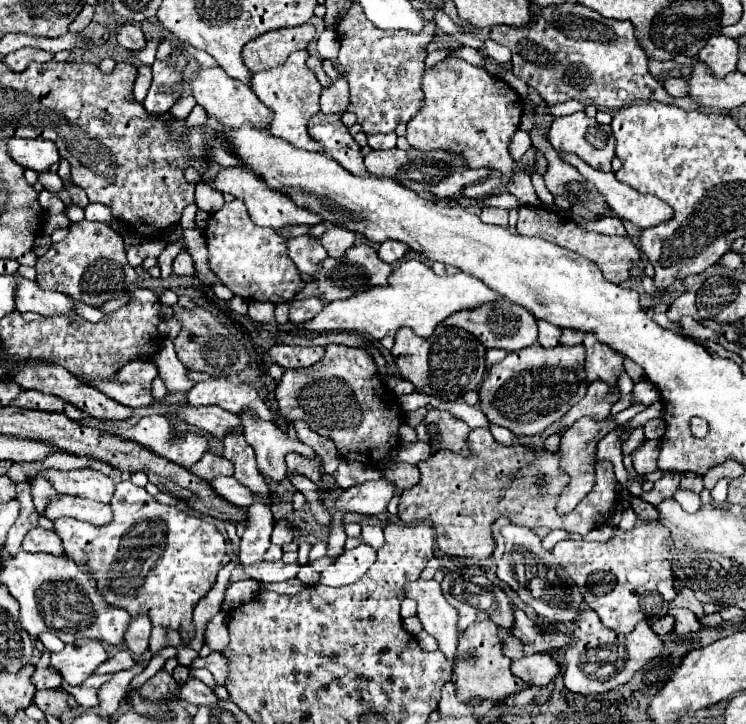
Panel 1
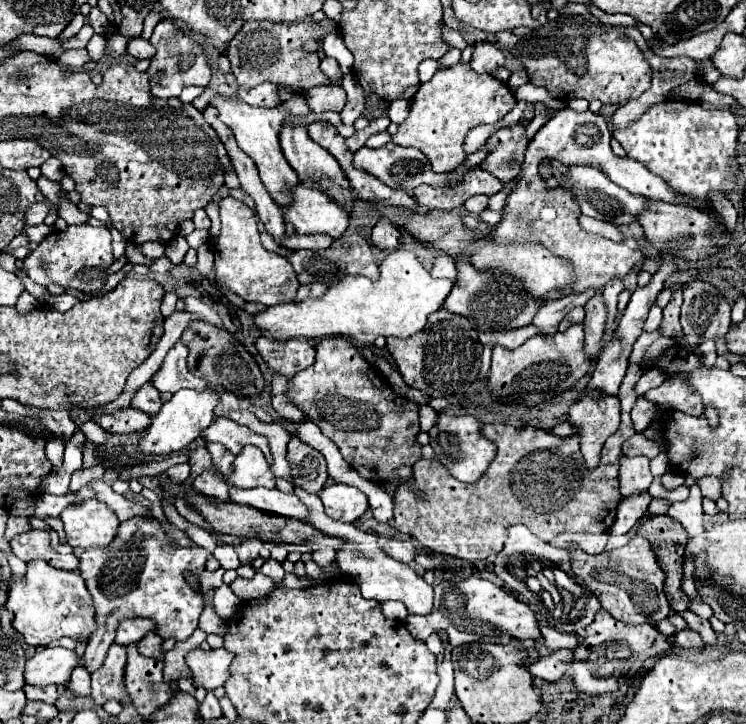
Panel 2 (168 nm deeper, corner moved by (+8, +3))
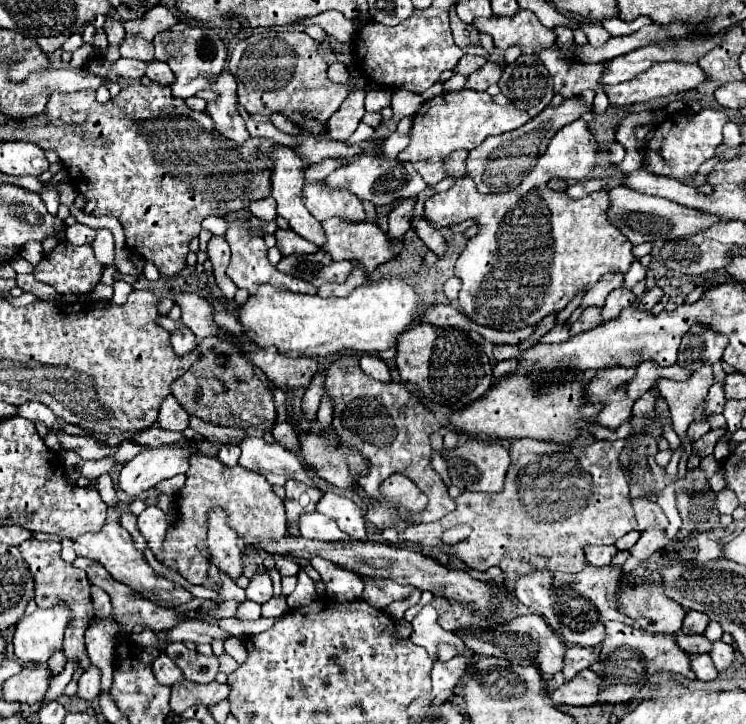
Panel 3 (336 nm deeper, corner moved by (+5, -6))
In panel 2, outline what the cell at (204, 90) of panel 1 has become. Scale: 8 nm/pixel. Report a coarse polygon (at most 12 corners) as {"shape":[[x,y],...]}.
{"shape":[[295,94],[276,109],[220,97],[210,105],[254,159],[278,205],[298,175],[280,153],[286,115],[310,113]]}

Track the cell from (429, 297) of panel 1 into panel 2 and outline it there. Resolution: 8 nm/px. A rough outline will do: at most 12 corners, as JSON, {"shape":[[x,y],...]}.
{"shape":[[412,251],[378,281],[346,277],[318,299],[266,307],[274,339],[412,337],[454,281]]}

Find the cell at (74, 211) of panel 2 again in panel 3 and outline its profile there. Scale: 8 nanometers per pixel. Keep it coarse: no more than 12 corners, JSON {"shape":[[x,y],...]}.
{"shape":[[99,228],[91,242],[95,258],[105,266],[113,262],[113,234]]}

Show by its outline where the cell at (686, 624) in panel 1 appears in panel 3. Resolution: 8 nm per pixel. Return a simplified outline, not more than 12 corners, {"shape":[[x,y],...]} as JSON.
{"shape":[[691,654],[691,668],[699,680],[717,676],[709,654]]}

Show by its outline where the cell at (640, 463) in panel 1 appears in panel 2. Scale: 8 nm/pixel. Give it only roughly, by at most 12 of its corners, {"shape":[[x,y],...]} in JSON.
{"shape":[[624,457],[620,493],[646,493],[654,477],[646,457]]}

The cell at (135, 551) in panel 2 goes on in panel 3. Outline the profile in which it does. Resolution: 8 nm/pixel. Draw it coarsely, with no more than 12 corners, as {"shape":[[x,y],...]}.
{"shape":[[89,666],[79,678],[77,696],[93,700],[101,692],[101,672]]}

